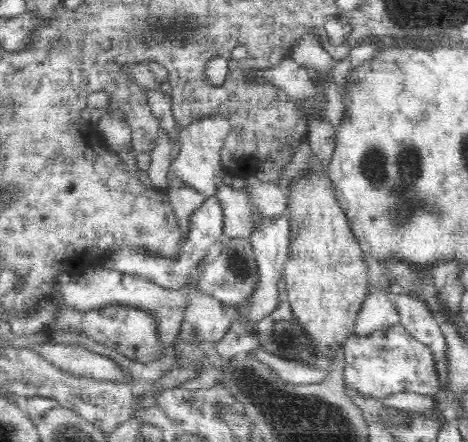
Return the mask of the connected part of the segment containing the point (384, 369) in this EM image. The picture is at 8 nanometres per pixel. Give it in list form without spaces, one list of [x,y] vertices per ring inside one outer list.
[[[400,322],[366,336],[353,334],[343,344],[343,350],[346,357],[344,358],[344,385],[366,398],[384,401],[388,396],[403,391],[433,397],[442,390],[431,348],[408,334]]]

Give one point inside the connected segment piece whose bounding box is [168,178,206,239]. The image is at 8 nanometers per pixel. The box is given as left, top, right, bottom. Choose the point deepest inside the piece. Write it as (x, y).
(184, 200)

